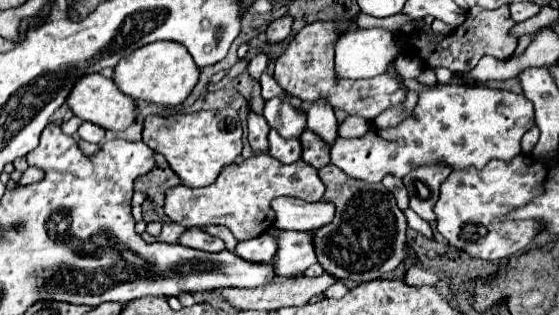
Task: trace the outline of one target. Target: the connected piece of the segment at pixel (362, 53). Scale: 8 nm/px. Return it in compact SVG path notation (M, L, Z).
M353 29L339 37L335 45L335 75L339 79L365 79L387 73L395 63L399 51L395 47L395 33L387 29Z

